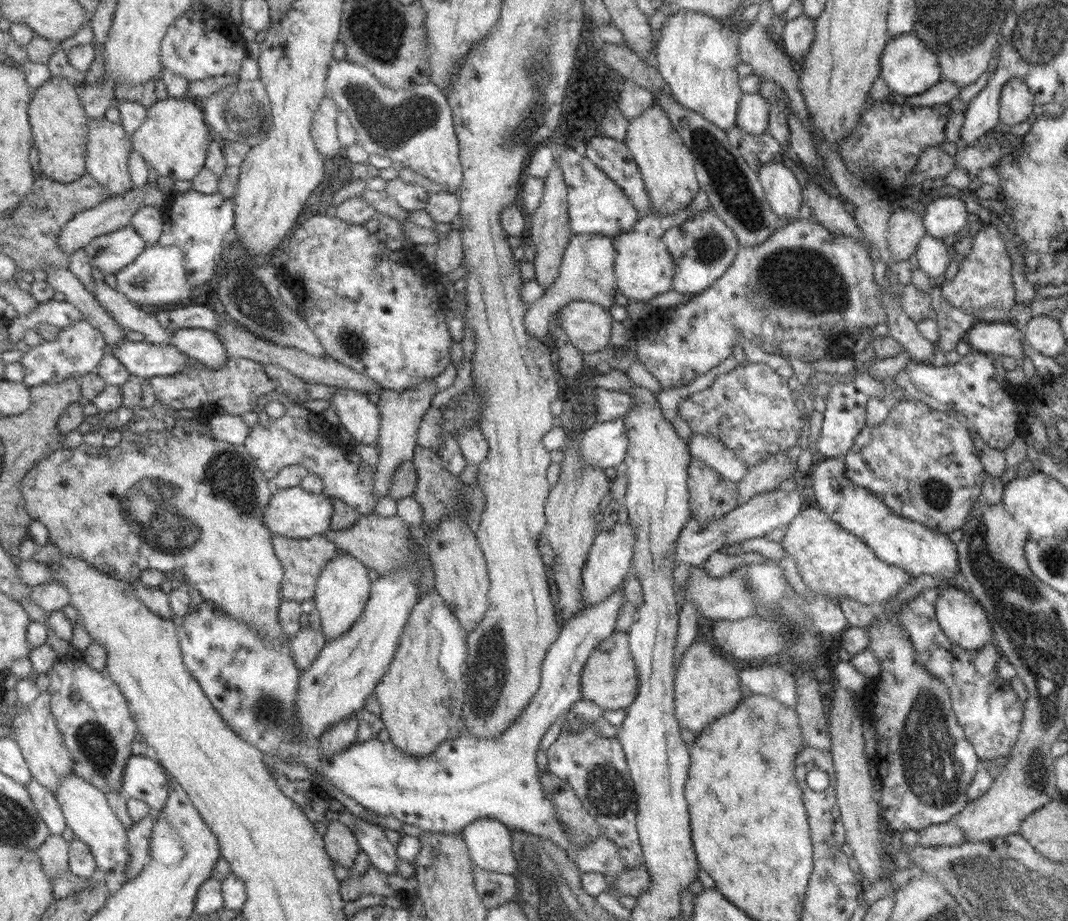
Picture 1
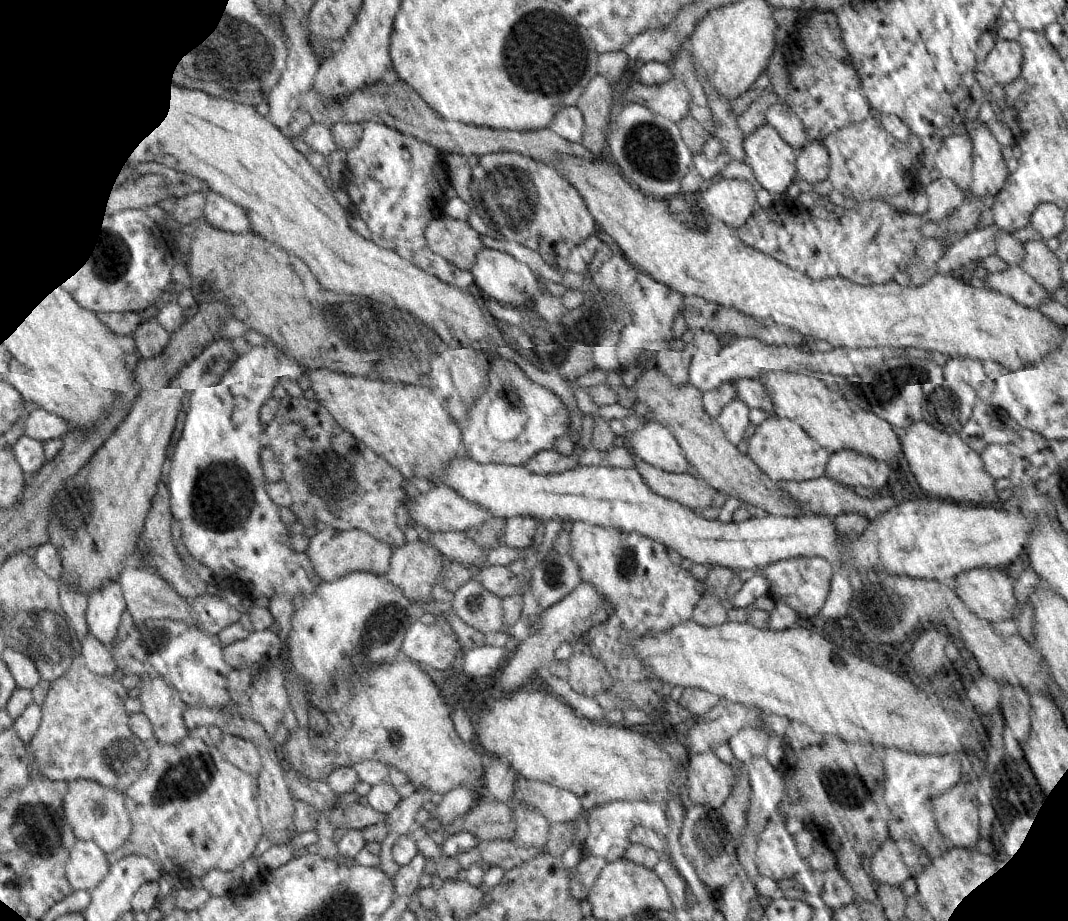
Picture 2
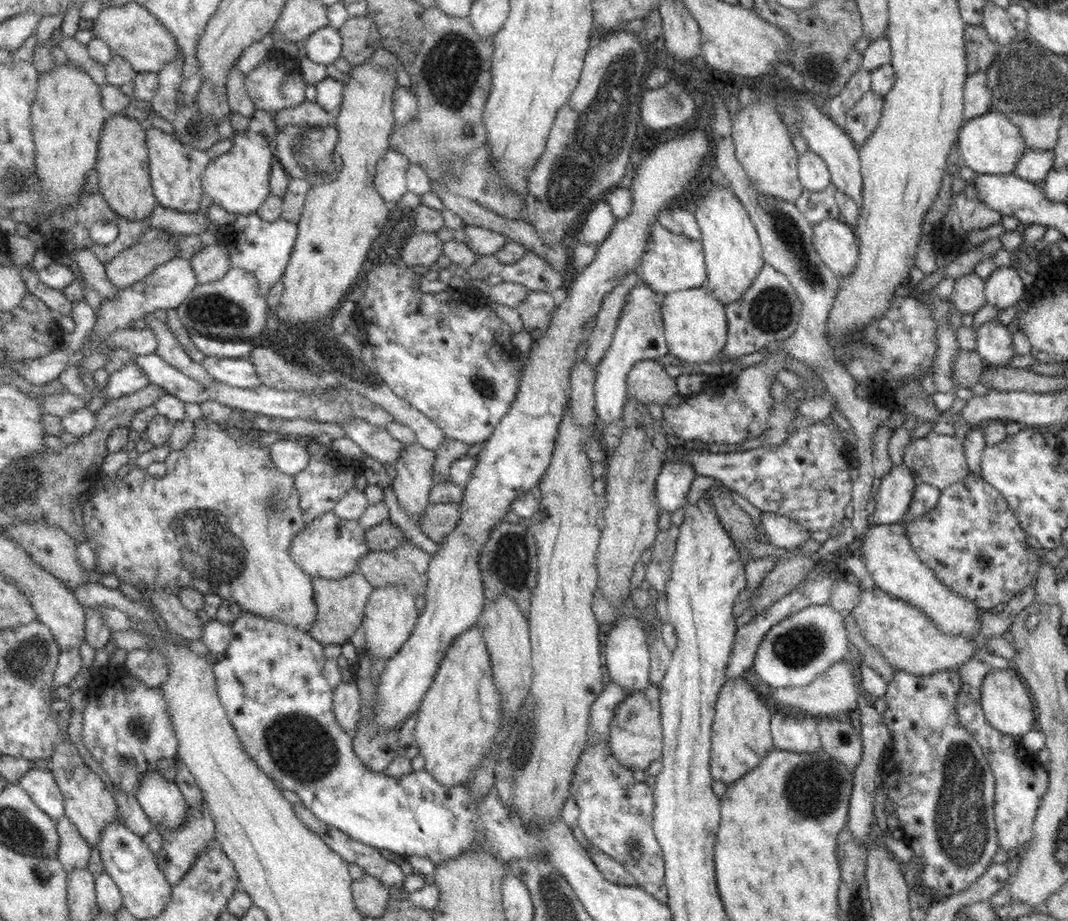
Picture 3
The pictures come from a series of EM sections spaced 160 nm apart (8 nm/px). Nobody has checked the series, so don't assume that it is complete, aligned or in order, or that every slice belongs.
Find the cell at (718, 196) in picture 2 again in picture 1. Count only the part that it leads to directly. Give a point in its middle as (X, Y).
(711, 451)

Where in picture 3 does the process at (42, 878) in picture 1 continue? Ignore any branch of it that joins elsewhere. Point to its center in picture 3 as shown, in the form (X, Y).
(29, 892)

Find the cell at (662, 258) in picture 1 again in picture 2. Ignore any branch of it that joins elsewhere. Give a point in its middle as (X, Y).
(780, 447)

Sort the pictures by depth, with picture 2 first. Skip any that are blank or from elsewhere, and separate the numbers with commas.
2, 3, 1

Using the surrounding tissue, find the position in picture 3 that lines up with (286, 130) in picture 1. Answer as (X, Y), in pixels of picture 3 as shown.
(353, 167)

